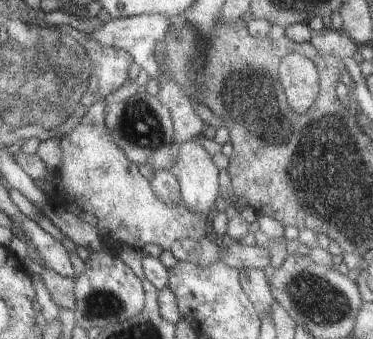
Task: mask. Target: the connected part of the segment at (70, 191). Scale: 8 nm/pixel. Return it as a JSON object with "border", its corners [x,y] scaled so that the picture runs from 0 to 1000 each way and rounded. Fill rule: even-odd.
{"border":[[[287,295],[255,301],[217,366],[164,410],[169,478],[153,504],[180,572],[177,631],[212,643],[311,708],[357,729],[418,720],[453,740],[472,708],[555,696],[563,652],[550,631],[523,631],[491,590],[442,596],[421,584],[408,537],[351,478],[324,431],[303,413],[284,363]]]}

